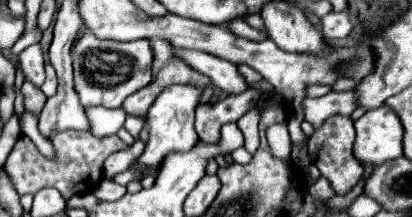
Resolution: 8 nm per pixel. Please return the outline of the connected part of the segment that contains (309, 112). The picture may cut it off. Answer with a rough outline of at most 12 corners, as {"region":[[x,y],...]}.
{"region":[[357,92],[305,98],[305,120],[319,128],[333,114],[351,114]]}

